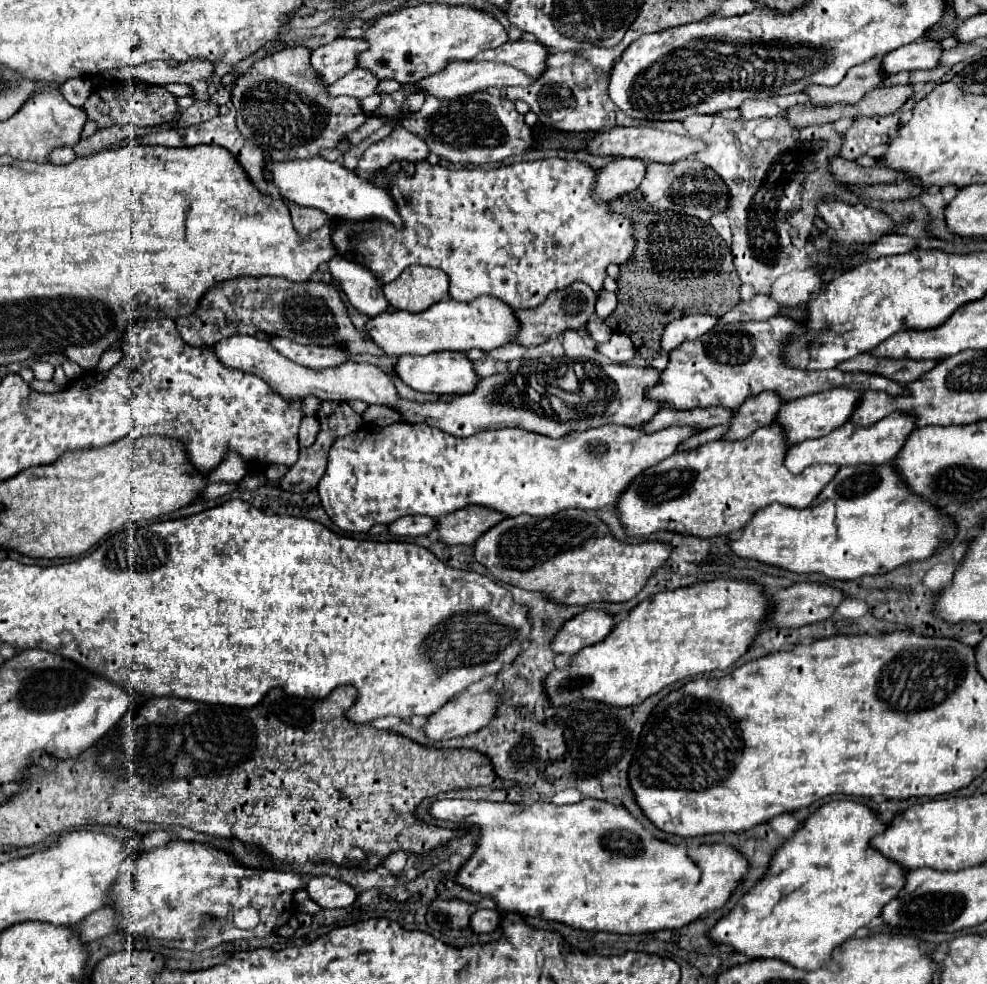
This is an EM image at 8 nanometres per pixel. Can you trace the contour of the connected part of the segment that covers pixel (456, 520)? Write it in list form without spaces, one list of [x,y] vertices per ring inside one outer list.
[[[467,506],[447,518],[439,518],[437,530],[445,544],[465,544],[473,546],[479,536],[483,536],[497,522],[505,520],[505,514],[495,514],[495,510],[483,510],[481,506]]]

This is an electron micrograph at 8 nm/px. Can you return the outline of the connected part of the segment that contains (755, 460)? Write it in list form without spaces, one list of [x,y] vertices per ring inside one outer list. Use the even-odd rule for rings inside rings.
[[[775,422],[755,430],[749,438],[739,442],[717,440],[697,446],[693,450],[675,452],[663,462],[647,468],[629,484],[629,488],[617,502],[621,524],[625,526],[629,536],[647,536],[657,530],[675,530],[701,538],[711,538],[743,530],[747,518],[751,518],[755,510],[763,510],[763,506],[775,502],[791,508],[807,508],[819,496],[819,492],[831,482],[829,478],[839,472],[839,466],[809,466],[807,470],[795,476],[783,466],[783,458],[787,456],[789,448],[791,444],[787,444],[787,438],[783,438],[783,426],[777,426]]]

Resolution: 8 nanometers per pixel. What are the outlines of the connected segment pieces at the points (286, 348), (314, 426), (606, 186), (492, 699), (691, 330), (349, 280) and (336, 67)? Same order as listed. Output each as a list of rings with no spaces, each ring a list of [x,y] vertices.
[[[273,338],[273,348],[289,360],[295,360],[301,366],[313,366],[313,370],[321,370],[327,366],[337,366],[349,358],[347,352],[339,348],[321,348],[321,346],[303,346],[291,342],[287,338]]]
[[[315,416],[303,418],[301,428],[299,428],[299,446],[303,446],[303,448],[311,446],[317,438],[317,430],[319,430],[319,422],[317,422]]]
[[[617,158],[609,162],[597,174],[597,182],[595,182],[597,198],[611,202],[619,194],[635,190],[643,180],[645,170],[647,170],[647,162],[639,162],[639,158]]]
[[[491,690],[481,694],[463,692],[429,716],[425,734],[433,740],[445,740],[481,730],[495,718],[495,706],[499,706],[497,698],[499,694],[491,694]]]
[[[691,314],[685,318],[679,318],[675,322],[671,322],[667,326],[667,330],[663,332],[661,338],[661,348],[663,350],[673,350],[675,346],[679,346],[685,340],[695,340],[699,336],[703,336],[707,330],[711,330],[713,326],[717,326],[717,322],[721,320],[721,316],[709,316],[709,314]]]
[[[335,256],[329,262],[329,272],[333,280],[339,284],[339,288],[343,288],[349,302],[361,314],[375,316],[385,312],[385,308],[389,306],[383,296],[381,282],[365,266],[359,266],[357,262],[347,262],[345,258]]]
[[[337,38],[311,52],[311,66],[325,82],[333,84],[359,66],[359,54],[367,50],[363,38]]]

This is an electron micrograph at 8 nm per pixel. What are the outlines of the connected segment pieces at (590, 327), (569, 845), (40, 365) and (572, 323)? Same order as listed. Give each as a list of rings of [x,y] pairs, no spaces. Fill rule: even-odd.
[[[591,320],[585,328],[587,328],[587,334],[589,334],[597,344],[607,342],[607,340],[611,338],[611,334],[613,334],[613,330],[611,330],[603,320]]]
[[[585,798],[577,804],[557,806],[547,802],[511,804],[489,800],[437,800],[431,814],[439,820],[471,822],[481,826],[479,850],[459,870],[457,882],[471,892],[491,896],[503,912],[543,916],[565,922],[577,930],[605,930],[617,934],[643,934],[677,930],[707,912],[719,910],[747,874],[747,858],[731,844],[675,846],[651,836],[623,806]]]
[[[37,362],[37,364],[33,364],[31,370],[37,380],[51,380],[53,378],[53,366],[47,362]]]
[[[575,282],[563,290],[555,290],[547,296],[547,300],[537,306],[535,310],[517,310],[517,318],[521,322],[521,332],[517,336],[517,344],[523,346],[539,346],[547,342],[551,336],[559,336],[567,330],[581,330],[593,316],[595,316],[595,306],[597,306],[599,294],[591,290],[583,282]]]

